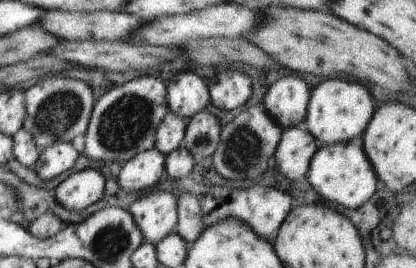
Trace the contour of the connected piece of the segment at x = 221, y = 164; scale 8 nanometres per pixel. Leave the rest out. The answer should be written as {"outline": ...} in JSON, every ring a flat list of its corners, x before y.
{"outline":[[263,104,250,105,234,118,233,121,221,126,218,145,212,155,215,170,226,179,256,179,268,167,268,159,275,155,276,148,281,140,283,128,271,117]]}

